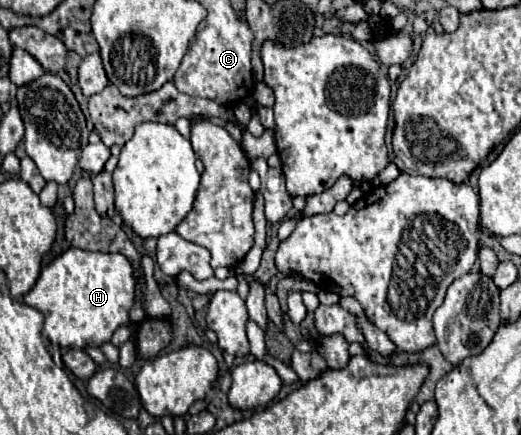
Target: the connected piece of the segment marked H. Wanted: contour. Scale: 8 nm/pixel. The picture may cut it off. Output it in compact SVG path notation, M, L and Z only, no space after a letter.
M70 248L52 264L42 268L36 284L24 302L40 310L50 322L44 322L44 336L58 346L102 346L122 324L130 324L128 310L134 300L132 266L122 254L102 254Z

